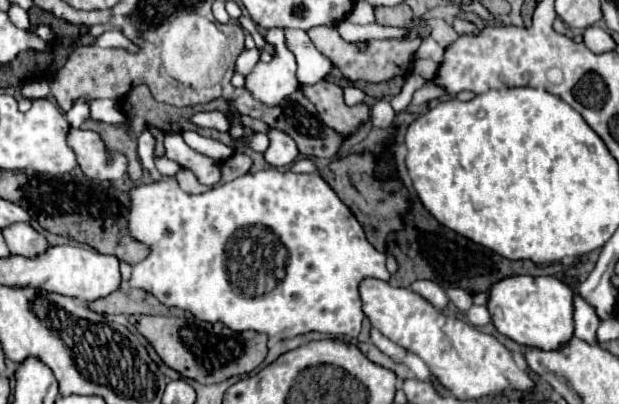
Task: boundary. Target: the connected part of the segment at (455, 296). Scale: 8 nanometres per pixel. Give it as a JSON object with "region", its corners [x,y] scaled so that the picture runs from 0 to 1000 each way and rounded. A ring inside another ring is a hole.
{"region":[[[729,713],[729,718],[722,718],[722,728],[725,728],[729,748],[732,748],[732,752],[735,752],[742,767],[748,767],[748,772],[754,772],[754,767],[758,767],[758,757],[764,757],[761,728],[754,728],[751,718],[742,718],[742,713]]]}

